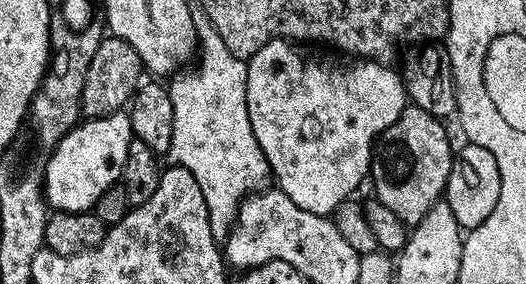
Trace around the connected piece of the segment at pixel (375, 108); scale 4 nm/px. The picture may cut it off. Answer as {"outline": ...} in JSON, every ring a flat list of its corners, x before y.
{"outline":[[287,38,270,40,265,46,261,46,261,50,257,50,257,54,253,54,247,61,247,109,249,110,249,122,253,126,253,134,257,138,257,142,261,146,261,150,267,159,267,165,271,167,271,175,274,183,280,192,283,192,289,198,293,198,293,202,297,202,297,206,301,206,301,210,309,210,318,216,330,217,338,204,343,203,352,195,351,191,358,186,359,183,368,179,371,171,371,153,384,130,389,126,393,126,393,122,397,122,397,118,409,107,409,97,407,94,407,86,402,75,399,76,394,72,394,67,378,64,375,60,366,58,339,58,343,60,330,60,327,56,306,56,302,52,298,43,292,42]]}

